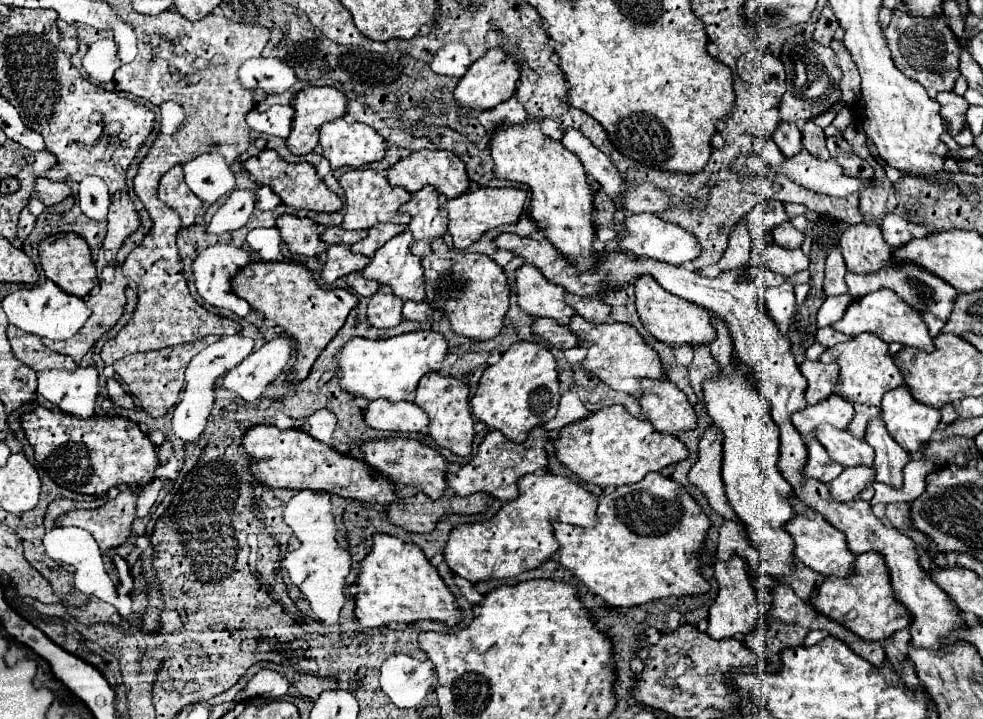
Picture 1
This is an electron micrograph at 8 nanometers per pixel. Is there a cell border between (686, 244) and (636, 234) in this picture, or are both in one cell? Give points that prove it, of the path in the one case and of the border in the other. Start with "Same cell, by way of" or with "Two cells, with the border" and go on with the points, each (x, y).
Same cell, by way of (663, 237)

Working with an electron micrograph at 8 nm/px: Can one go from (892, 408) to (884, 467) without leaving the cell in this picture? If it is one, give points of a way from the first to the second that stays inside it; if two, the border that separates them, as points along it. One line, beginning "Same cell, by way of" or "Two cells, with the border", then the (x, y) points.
Two cells, with the border (880, 415), (885, 421), (891, 438), (903, 450), (912, 455)

